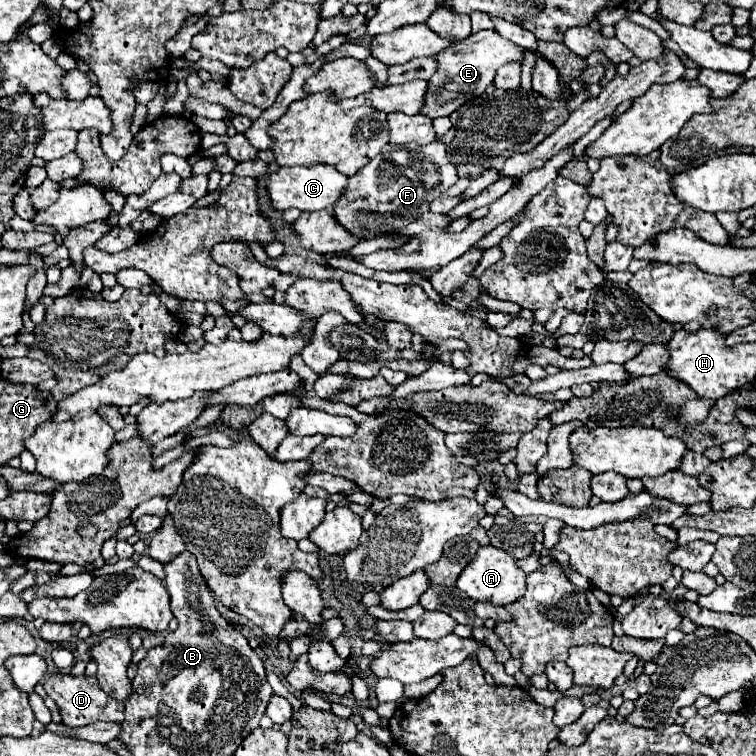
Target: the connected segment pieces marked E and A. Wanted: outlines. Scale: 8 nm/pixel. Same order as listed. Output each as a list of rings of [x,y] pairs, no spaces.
[[[494,29],[472,33],[462,43],[458,43],[458,47],[450,47],[448,51],[442,51],[442,55],[436,57],[438,71],[430,79],[430,95],[426,97],[426,107],[422,107],[422,113],[430,115],[432,119],[448,117],[452,111],[456,111],[470,99],[482,95],[486,87],[494,81],[498,67],[508,63],[524,63],[524,53],[528,53],[524,47],[510,43]]]
[[[488,545],[488,547],[478,549],[476,557],[460,573],[456,585],[476,601],[488,601],[494,605],[508,605],[508,603],[514,603],[518,597],[524,595],[526,573],[516,565],[516,559],[508,551]]]

